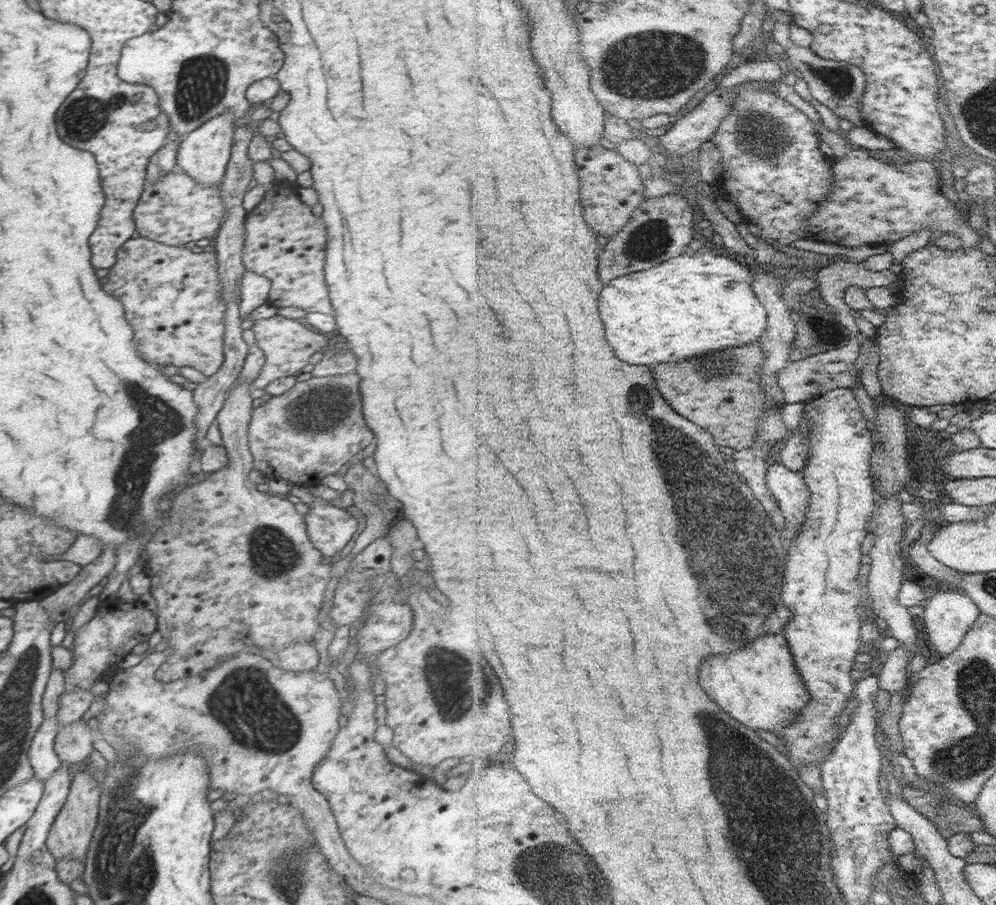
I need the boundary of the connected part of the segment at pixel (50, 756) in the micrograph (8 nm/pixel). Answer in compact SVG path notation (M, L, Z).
M56 716L43 719L36 734L33 736L27 755L32 765L33 776L39 781L48 781L62 762L54 750L55 738L61 727Z

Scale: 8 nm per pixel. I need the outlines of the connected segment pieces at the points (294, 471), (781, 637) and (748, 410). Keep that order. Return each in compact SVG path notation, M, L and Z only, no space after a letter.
M351 372L335 376L328 386L305 392L288 405L281 395L258 402L247 434L253 467L294 484L338 473L354 454L374 440L363 417L360 386L359 375Z
M785 633L767 634L759 636L752 644L747 644L742 650L736 650L730 654L714 654L716 658L708 660L702 668L702 686L706 686L706 692L718 702L718 704L734 718L744 722L753 729L768 730L776 735L783 732L787 724L808 708L813 701L811 690L800 670L798 670L795 654L792 650L789 638Z
M762 342L749 346L732 347L726 350L712 352L711 355L696 356L694 360L672 362L654 366L655 379L659 389L670 404L684 416L692 419L700 426L706 427L716 436L719 446L728 446L736 451L743 451L757 445L761 440L761 422L765 414L773 409L773 402L765 389L764 368L768 354Z

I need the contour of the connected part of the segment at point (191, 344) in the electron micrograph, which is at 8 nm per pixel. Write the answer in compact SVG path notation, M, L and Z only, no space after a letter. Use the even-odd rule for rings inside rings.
M144 236L127 240L118 250L116 262L102 280L103 289L115 296L125 310L126 321L134 329L134 342L141 357L155 365L190 366L207 377L216 374L225 359L224 316L227 306L222 298L223 284L220 280L217 252L196 253L184 246L168 246Z

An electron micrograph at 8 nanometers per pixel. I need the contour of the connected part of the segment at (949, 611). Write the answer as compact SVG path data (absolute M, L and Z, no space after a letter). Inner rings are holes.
M951 588L938 590L932 598L924 602L924 613L919 621L925 643L932 643L942 658L952 654L960 646L964 635L978 618L980 606L974 604L969 596L961 590L954 592Z

